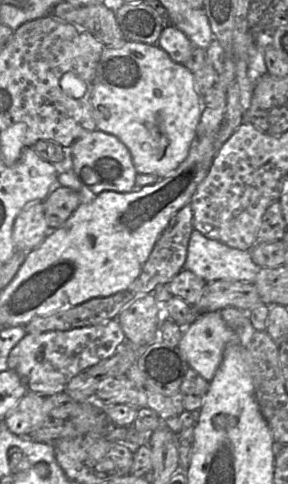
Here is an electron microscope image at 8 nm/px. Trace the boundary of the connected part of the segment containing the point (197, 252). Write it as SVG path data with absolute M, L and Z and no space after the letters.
M194 229L190 235L184 269L207 283L228 280L254 284L261 267L253 262L250 251L229 247Z

